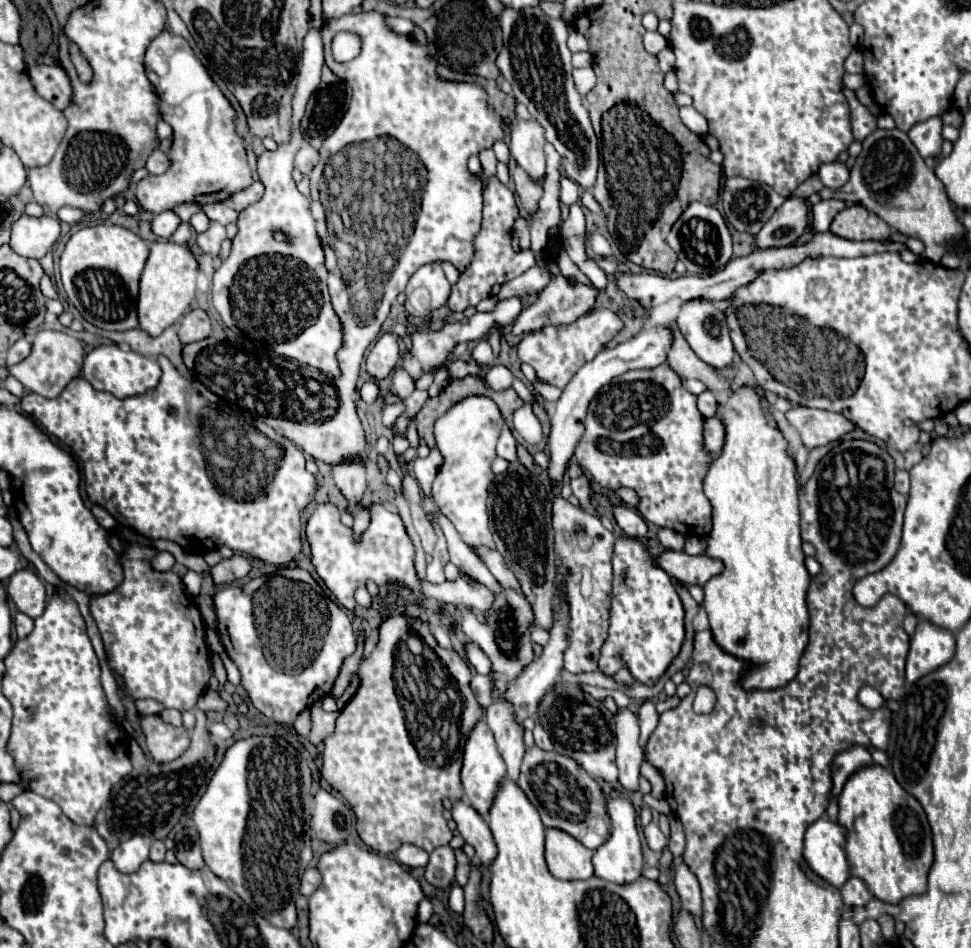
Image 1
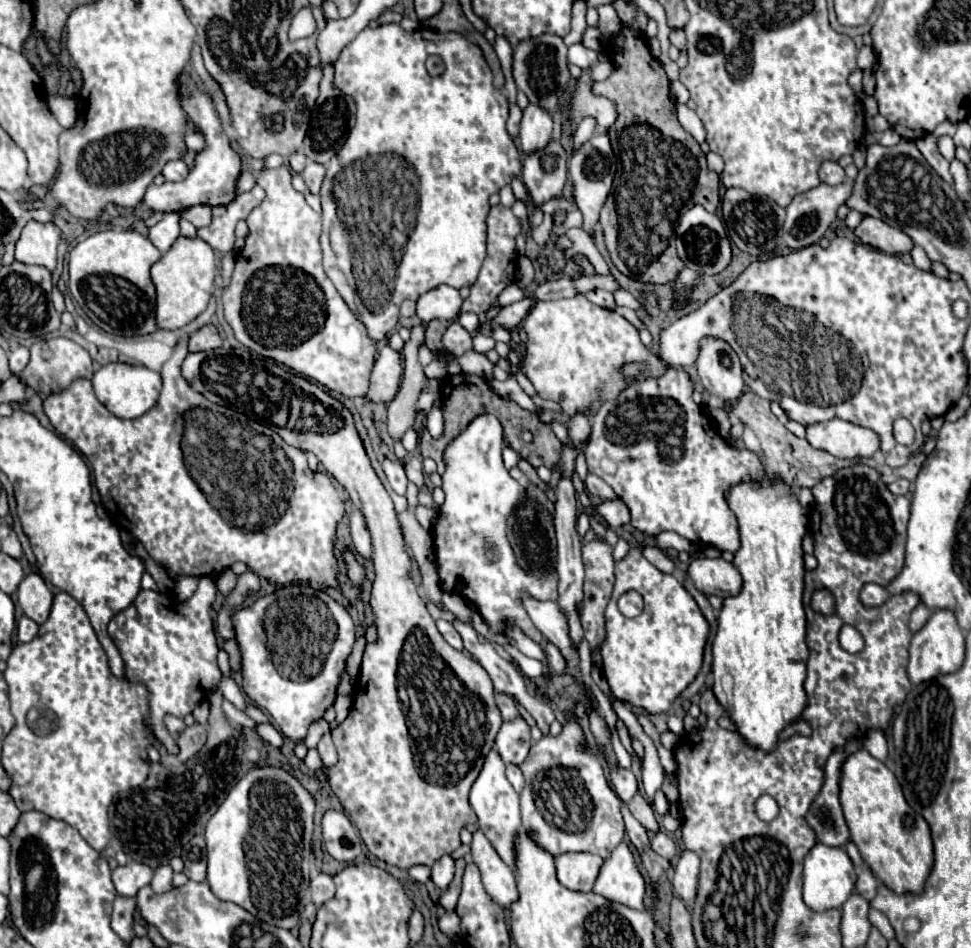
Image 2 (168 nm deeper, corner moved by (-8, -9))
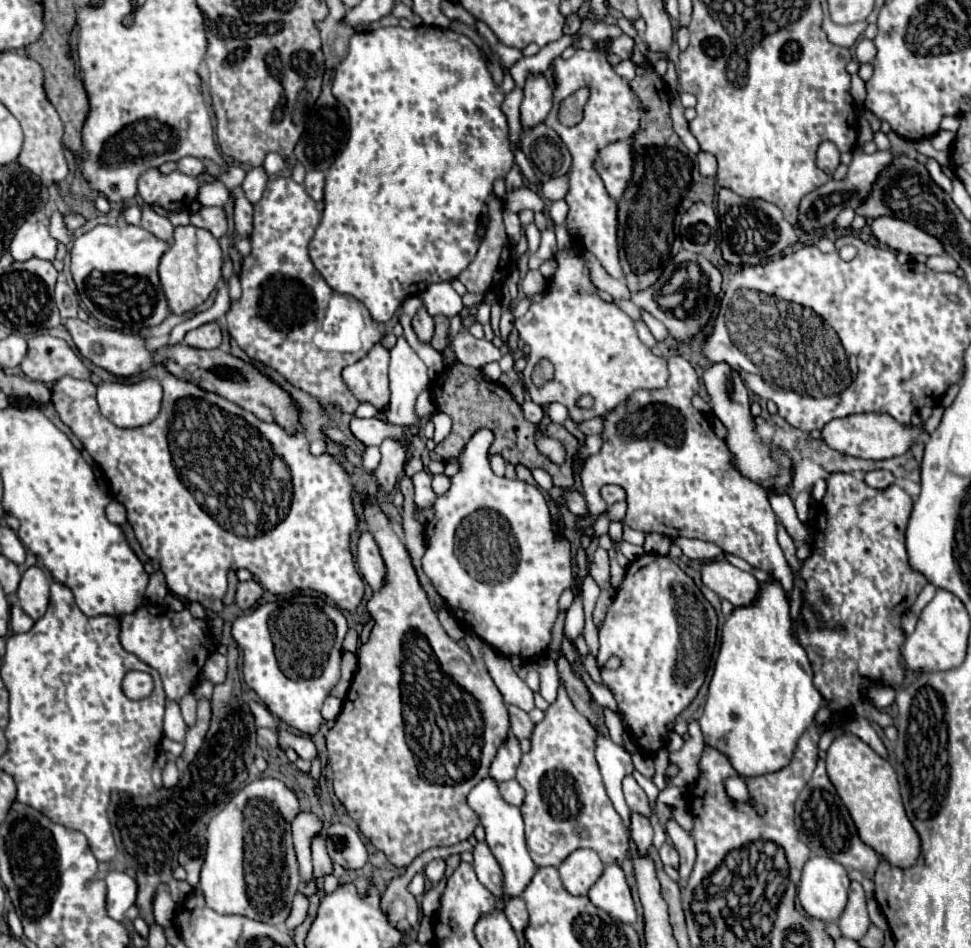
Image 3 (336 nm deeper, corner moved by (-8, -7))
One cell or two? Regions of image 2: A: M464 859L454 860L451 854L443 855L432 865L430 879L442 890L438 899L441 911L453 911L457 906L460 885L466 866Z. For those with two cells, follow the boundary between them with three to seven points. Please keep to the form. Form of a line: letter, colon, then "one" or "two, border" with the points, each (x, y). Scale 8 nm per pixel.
A: two, border (455, 860), (453, 878), (446, 888), (442, 890)

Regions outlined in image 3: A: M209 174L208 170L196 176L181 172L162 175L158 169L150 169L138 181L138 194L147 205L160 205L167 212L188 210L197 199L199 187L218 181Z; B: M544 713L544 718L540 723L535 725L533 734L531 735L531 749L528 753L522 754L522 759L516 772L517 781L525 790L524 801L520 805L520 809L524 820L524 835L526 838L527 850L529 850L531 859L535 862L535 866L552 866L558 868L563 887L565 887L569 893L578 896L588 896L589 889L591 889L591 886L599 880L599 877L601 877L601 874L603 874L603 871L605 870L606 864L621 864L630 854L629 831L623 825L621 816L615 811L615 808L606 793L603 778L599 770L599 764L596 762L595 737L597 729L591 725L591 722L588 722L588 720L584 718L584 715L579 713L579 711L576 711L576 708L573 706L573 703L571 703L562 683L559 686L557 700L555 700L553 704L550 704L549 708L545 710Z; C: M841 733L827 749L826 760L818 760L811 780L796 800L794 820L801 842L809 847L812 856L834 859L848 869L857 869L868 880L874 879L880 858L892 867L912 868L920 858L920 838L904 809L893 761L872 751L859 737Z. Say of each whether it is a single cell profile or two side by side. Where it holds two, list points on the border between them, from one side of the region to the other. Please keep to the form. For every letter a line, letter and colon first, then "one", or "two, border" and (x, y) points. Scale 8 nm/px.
A: one
B: two, border (605, 864), (590, 848), (581, 847), (573, 850), (558, 867)
C: two, border (826, 760), (825, 770), (828, 779), (848, 811), (858, 836), (880, 857)

